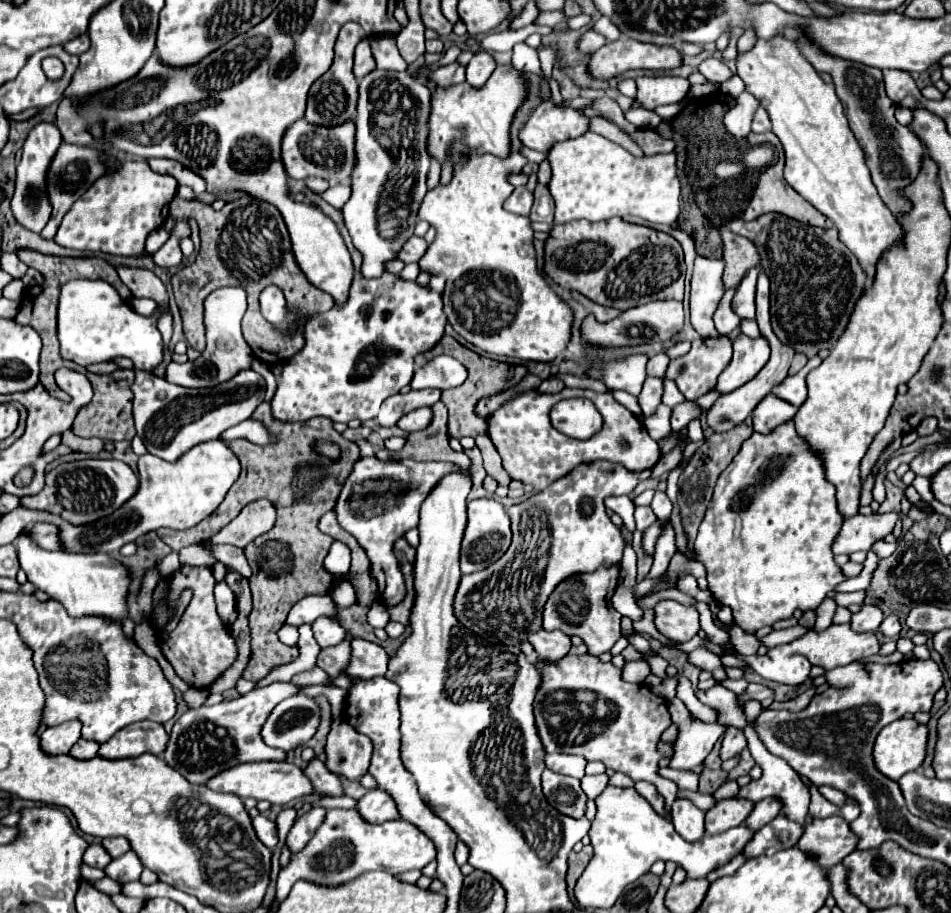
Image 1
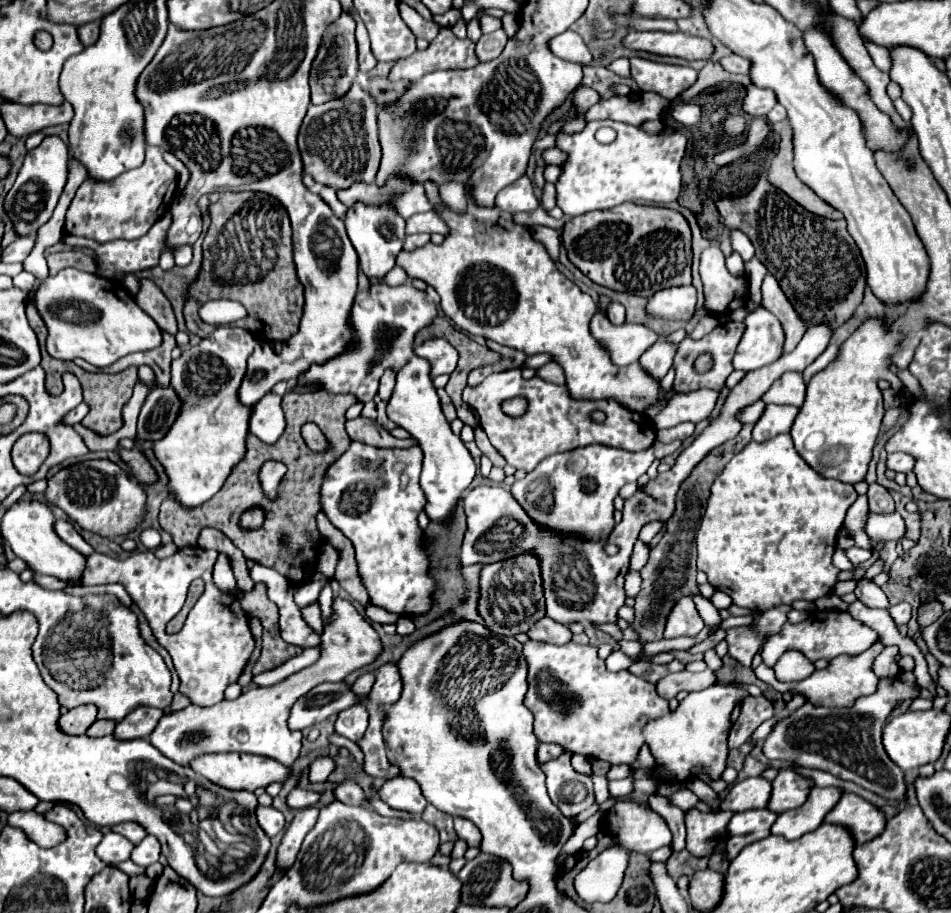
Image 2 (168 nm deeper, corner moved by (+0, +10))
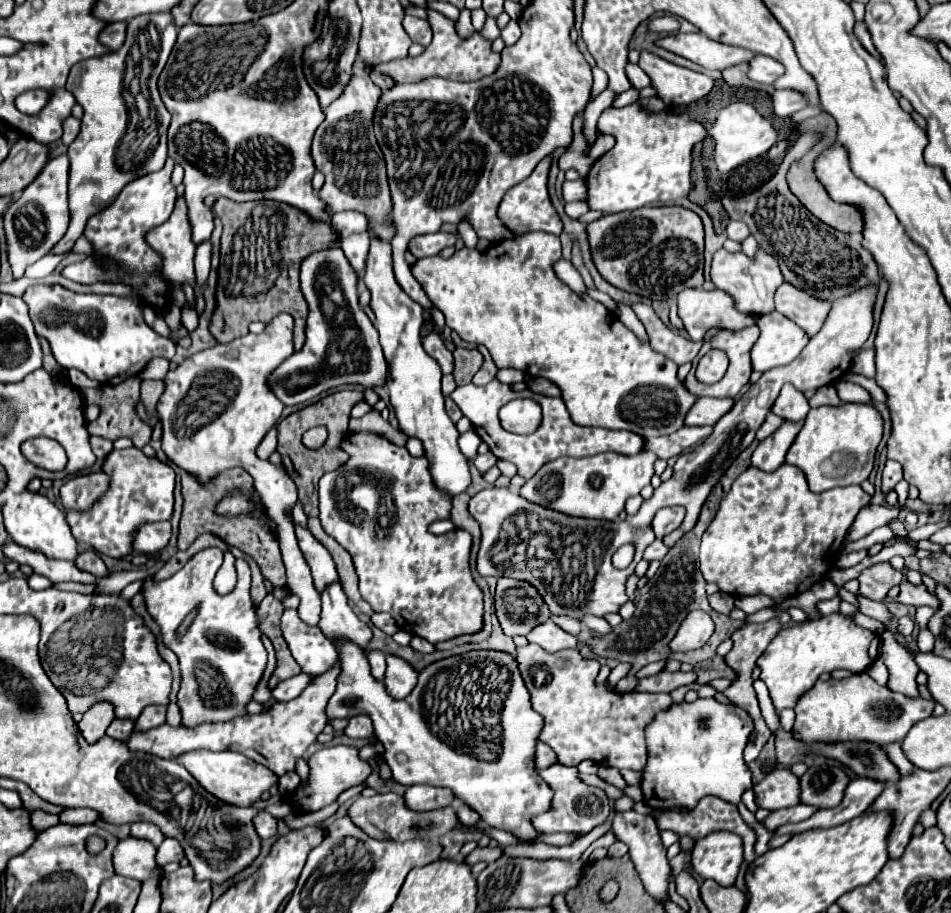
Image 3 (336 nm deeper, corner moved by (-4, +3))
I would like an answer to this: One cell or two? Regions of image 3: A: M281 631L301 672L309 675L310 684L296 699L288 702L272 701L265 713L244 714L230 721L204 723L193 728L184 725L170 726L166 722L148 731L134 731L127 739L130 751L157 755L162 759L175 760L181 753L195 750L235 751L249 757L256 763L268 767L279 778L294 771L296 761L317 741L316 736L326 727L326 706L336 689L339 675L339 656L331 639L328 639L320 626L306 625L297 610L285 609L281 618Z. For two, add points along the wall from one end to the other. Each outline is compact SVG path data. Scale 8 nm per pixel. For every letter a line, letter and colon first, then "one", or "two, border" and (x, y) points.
A: two, border (338, 664), (336, 663), (322, 674), (311, 678)

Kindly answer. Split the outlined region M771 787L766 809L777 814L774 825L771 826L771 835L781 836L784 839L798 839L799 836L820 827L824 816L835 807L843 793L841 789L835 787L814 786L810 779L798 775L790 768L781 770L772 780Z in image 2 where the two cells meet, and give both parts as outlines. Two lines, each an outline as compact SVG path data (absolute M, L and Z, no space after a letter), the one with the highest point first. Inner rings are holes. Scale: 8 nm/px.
M787 768L779 772L772 780L772 791L766 806L768 811L780 815L781 812L801 807L806 801L813 782Z
M811 787L801 807L777 815L774 825L771 826L771 835L798 839L799 836L816 830L823 824L827 812L835 807L842 793L841 789L835 787Z

